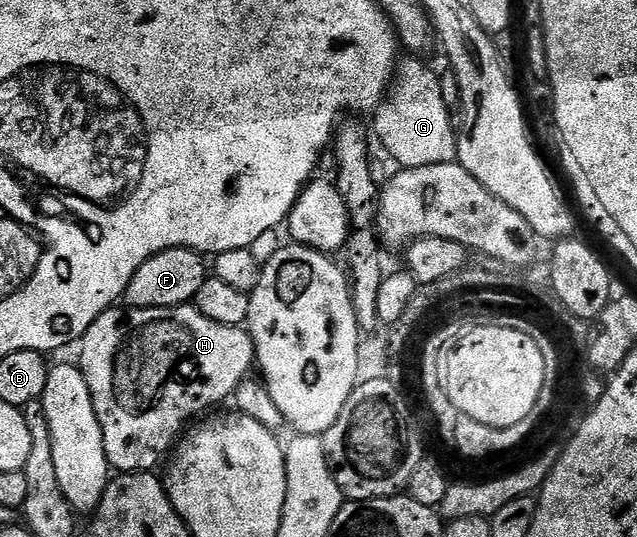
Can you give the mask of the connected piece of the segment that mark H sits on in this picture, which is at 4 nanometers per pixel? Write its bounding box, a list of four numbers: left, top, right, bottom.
[77,303,256,474]

